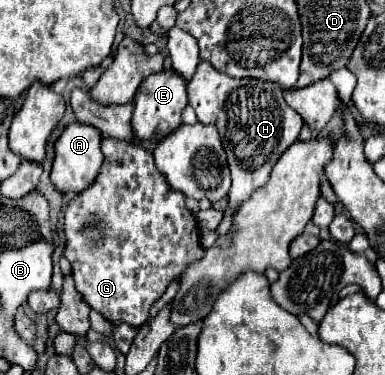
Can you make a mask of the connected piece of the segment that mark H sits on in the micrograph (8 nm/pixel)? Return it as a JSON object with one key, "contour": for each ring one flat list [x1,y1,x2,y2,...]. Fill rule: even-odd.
{"contour":[[209,62,199,64,193,80,187,82,187,94,199,122,213,124,219,130,223,148,227,152,233,186,229,190,229,208,225,210,225,218,217,228,219,234,225,234,231,226,233,210,241,202,245,202,257,188,265,186,273,164,291,144,297,142,303,120,283,102,281,86,255,78,231,78,223,72,217,72],[241,88,243,98,239,98]]}

